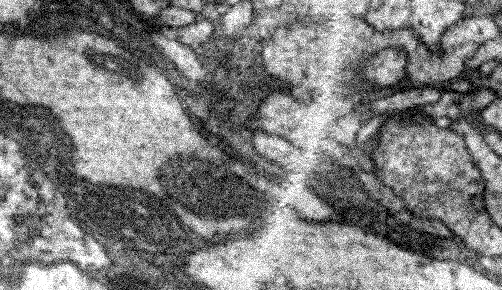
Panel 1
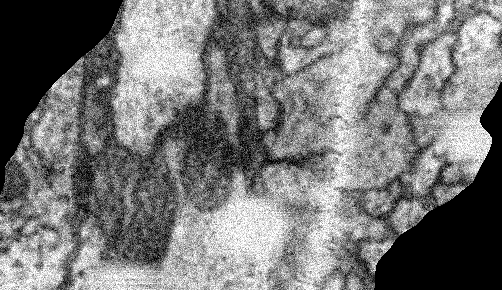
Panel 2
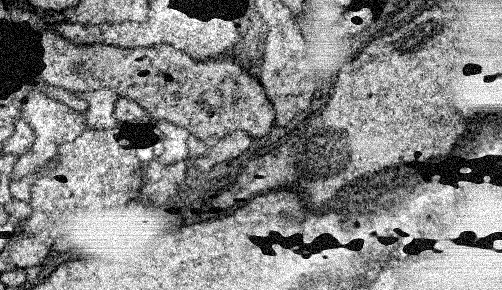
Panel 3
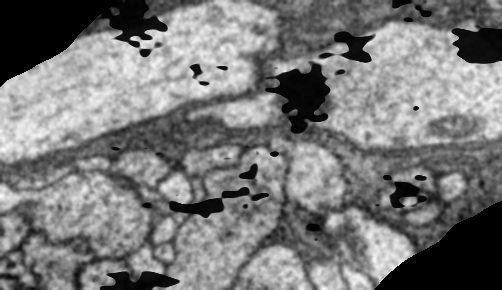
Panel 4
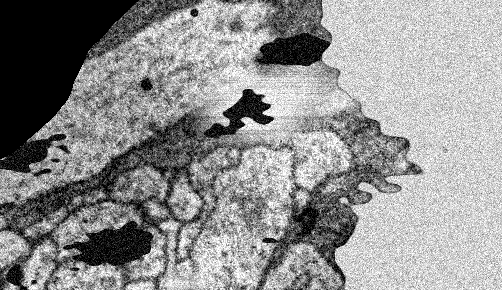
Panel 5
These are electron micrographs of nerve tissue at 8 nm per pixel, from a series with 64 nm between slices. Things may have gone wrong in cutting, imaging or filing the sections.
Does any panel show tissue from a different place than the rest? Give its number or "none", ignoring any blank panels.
none

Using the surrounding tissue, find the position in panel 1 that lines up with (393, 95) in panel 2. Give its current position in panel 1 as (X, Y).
(375, 31)

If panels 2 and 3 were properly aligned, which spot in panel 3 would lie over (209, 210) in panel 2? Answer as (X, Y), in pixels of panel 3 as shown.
(347, 143)

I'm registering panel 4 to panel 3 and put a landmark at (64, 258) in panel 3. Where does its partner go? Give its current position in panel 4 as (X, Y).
(23, 172)

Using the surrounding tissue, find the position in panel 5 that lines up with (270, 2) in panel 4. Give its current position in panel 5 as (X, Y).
(241, 1)

